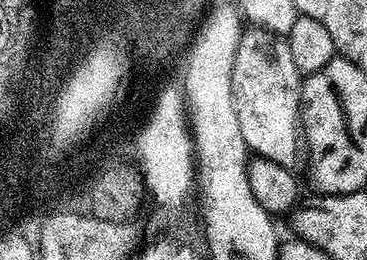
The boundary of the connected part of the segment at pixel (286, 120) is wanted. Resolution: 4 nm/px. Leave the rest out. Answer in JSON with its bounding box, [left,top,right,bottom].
[231,28,301,166]

